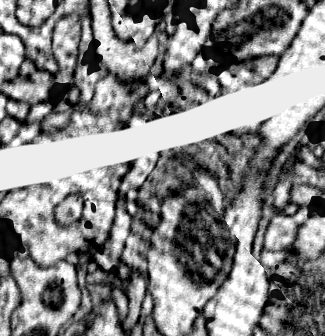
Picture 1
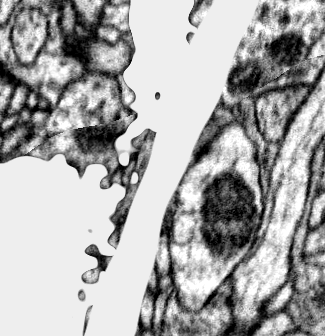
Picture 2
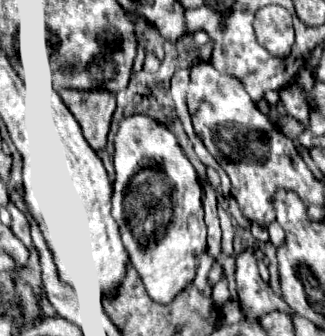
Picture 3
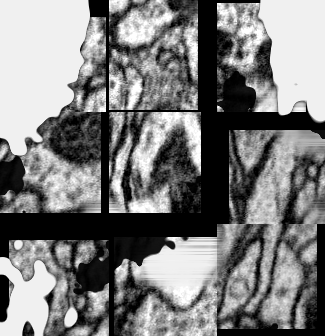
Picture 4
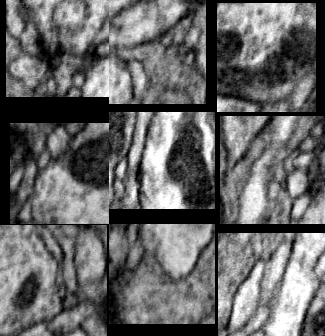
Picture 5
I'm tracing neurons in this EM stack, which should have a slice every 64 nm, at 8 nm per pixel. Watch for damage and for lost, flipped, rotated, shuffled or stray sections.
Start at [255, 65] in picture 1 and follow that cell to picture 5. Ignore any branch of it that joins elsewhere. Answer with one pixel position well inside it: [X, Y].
[241, 120]

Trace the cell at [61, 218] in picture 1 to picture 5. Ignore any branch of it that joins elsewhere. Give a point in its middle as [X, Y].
[12, 279]

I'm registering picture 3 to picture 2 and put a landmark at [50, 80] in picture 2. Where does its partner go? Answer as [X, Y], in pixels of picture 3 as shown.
[255, 79]

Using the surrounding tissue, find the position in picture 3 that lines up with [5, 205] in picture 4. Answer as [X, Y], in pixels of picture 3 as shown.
[317, 216]

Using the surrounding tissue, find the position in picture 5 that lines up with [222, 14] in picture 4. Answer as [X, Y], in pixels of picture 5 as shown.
[232, 14]

